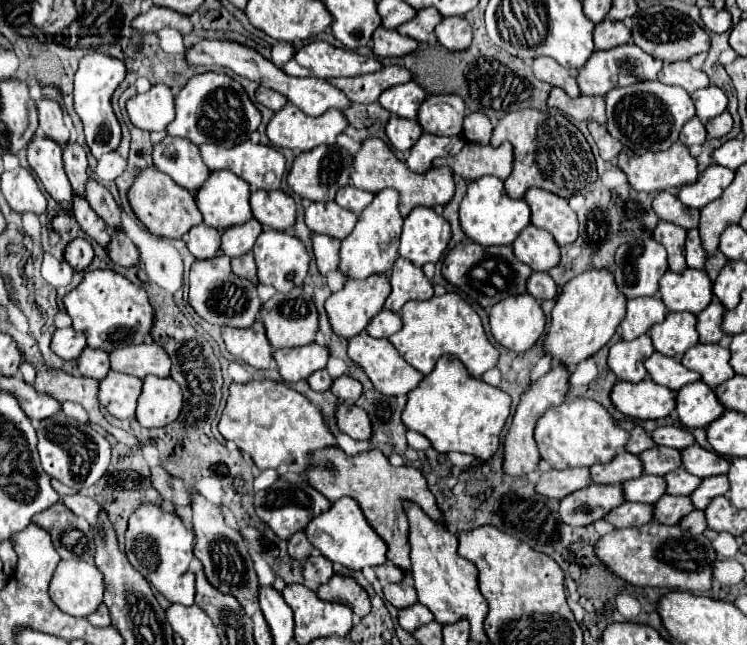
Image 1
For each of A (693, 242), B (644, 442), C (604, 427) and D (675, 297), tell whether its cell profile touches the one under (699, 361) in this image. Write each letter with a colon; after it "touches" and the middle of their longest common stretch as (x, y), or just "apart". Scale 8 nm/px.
A: apart
B: apart
C: apart
D: apart

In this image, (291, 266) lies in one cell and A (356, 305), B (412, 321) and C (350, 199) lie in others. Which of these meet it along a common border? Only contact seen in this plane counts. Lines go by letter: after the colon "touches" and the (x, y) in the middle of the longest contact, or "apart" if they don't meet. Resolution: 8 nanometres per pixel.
A: apart
B: apart
C: apart

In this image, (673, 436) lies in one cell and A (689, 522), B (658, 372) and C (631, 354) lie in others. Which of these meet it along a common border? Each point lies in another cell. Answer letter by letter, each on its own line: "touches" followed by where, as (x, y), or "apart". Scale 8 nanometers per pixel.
A: apart
B: apart
C: apart

